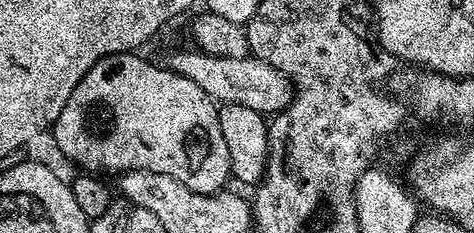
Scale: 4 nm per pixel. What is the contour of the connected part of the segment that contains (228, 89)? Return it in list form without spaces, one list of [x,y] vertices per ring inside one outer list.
[[[194,47],[179,49],[171,53],[165,60],[166,68],[172,69],[177,75],[185,75],[185,79],[193,79],[205,95],[223,105],[240,105],[250,107],[252,111],[264,115],[280,113],[293,100],[293,86],[286,75],[277,71],[277,67],[269,67],[261,59],[250,55],[241,59],[221,59],[208,53],[200,53]]]

